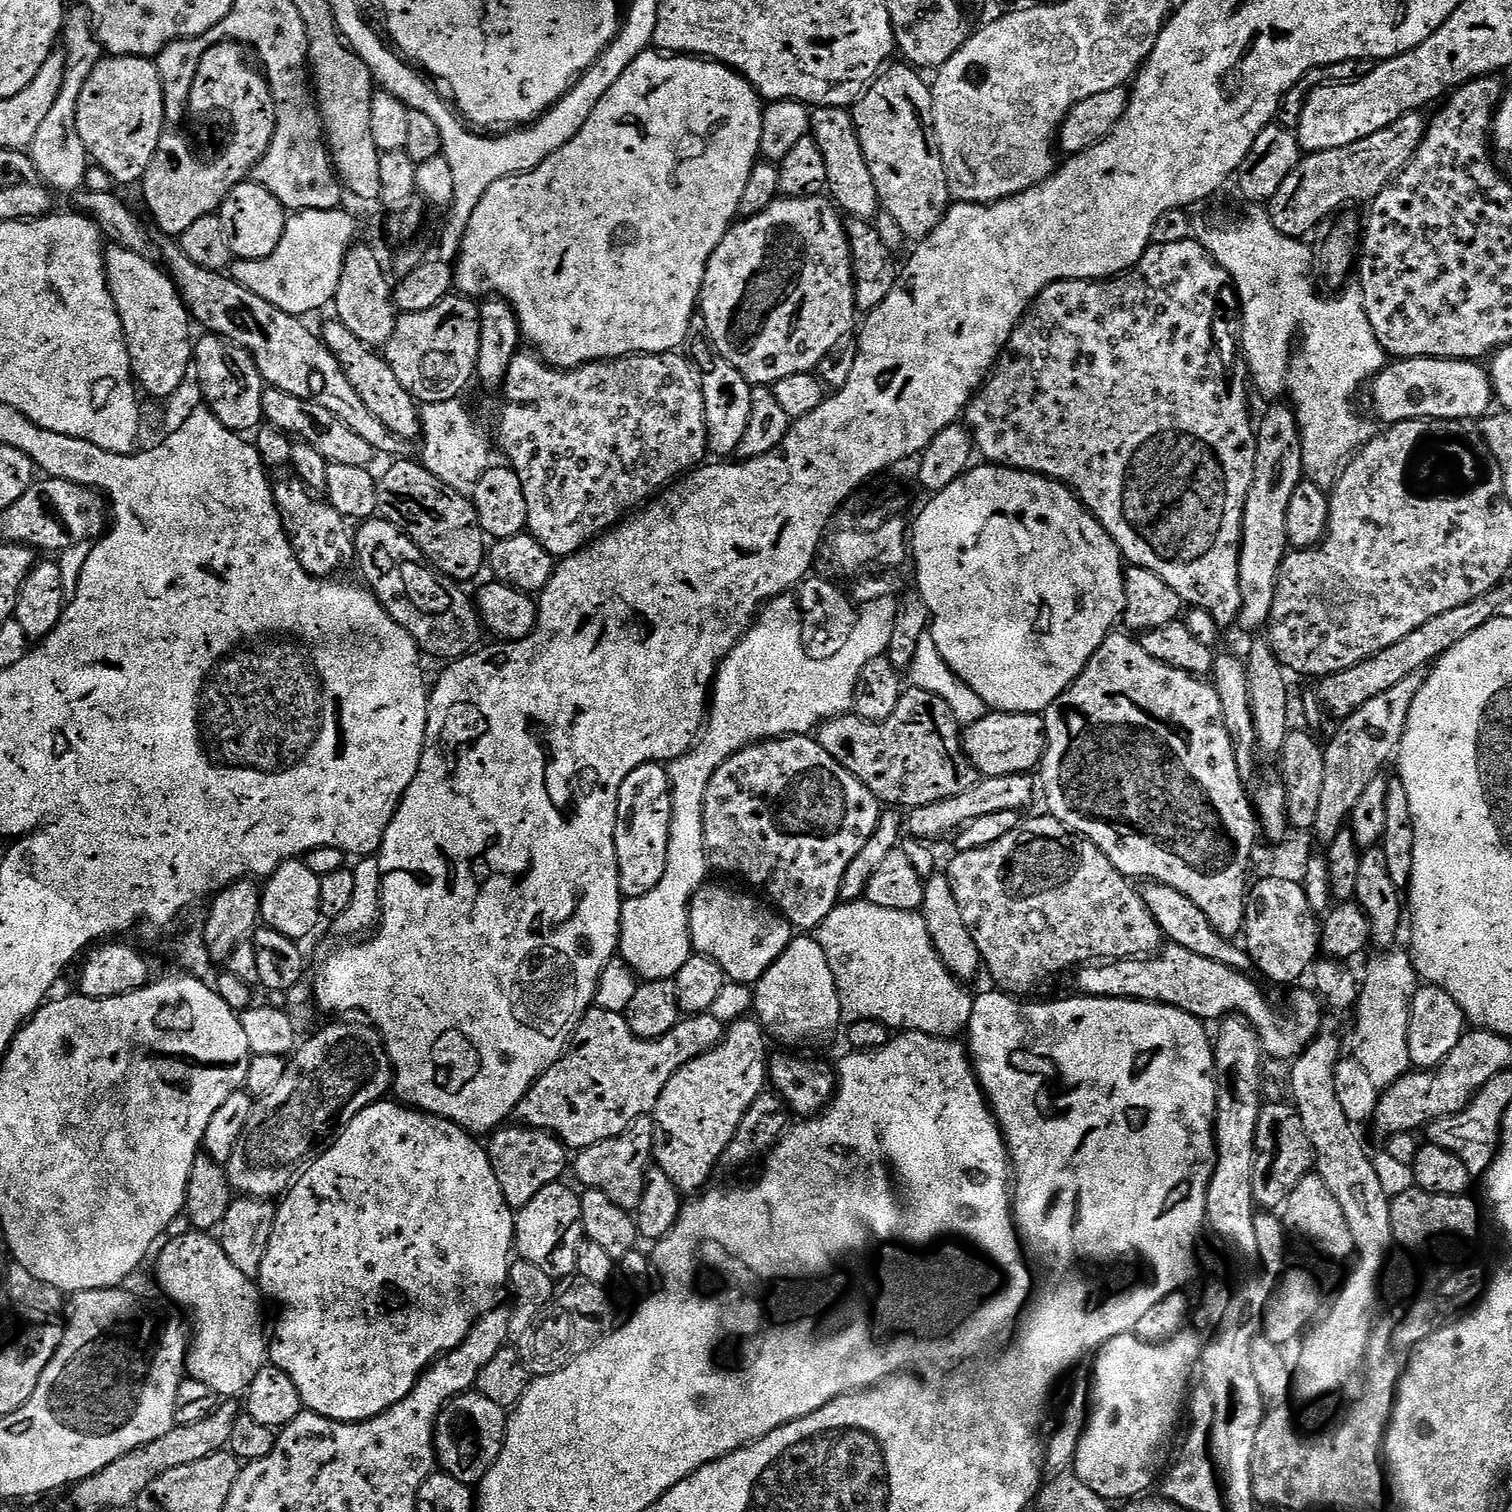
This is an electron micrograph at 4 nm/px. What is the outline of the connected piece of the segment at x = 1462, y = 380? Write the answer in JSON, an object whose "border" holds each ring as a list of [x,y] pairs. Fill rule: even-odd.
{"border":[[[1432,356],[1413,360],[1397,359],[1385,366],[1371,381],[1375,419],[1380,419],[1384,426],[1422,418],[1479,421],[1494,408],[1491,375],[1480,367],[1479,363],[1471,360],[1436,360]]]}

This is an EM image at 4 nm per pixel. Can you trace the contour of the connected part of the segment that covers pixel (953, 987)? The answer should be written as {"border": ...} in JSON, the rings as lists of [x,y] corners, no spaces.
{"border":[[[866,898],[837,903],[824,921],[814,929],[814,939],[826,953],[826,962],[834,970],[838,986],[840,1014],[845,1021],[873,1020],[882,1022],[889,1030],[921,1032],[927,1036],[956,1038],[967,1029],[972,1013],[973,993],[968,993],[963,983],[940,961],[934,950],[930,930],[919,912],[886,910],[874,906]]]}

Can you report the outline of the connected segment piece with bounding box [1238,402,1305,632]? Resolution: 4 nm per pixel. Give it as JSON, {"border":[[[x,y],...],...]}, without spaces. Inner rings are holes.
{"border":[[[1276,402],[1272,409],[1264,416],[1264,421],[1259,421],[1256,428],[1256,465],[1254,466],[1254,482],[1250,486],[1250,494],[1246,498],[1246,506],[1244,507],[1244,531],[1240,534],[1240,565],[1238,566],[1238,574],[1240,575],[1240,589],[1242,590],[1242,606],[1240,607],[1239,627],[1244,627],[1248,632],[1256,632],[1265,627],[1270,618],[1270,610],[1274,606],[1274,590],[1276,589],[1276,579],[1280,573],[1280,567],[1285,556],[1290,551],[1288,543],[1288,535],[1286,534],[1286,510],[1290,510],[1290,498],[1294,498],[1294,490],[1305,479],[1304,474],[1304,442],[1300,435],[1300,424],[1296,421],[1296,413],[1287,403]]]}

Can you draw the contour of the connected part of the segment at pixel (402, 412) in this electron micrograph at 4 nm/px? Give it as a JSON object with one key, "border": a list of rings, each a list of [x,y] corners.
{"border":[[[329,319],[330,322],[322,331],[324,345],[338,358],[338,362],[344,368],[346,378],[350,378],[350,386],[358,390],[358,398],[366,402],[366,407],[374,413],[381,422],[394,434],[398,434],[404,440],[415,441],[421,435],[421,409],[418,402],[394,378],[394,370],[390,370],[388,361],[379,351],[373,350],[364,344],[338,319]]]}

